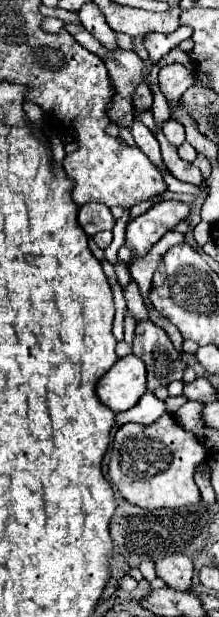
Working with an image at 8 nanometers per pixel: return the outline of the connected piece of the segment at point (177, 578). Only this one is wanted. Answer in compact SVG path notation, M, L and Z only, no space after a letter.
M167 555L155 563L157 577L161 577L171 589L192 591L193 562L185 555Z

